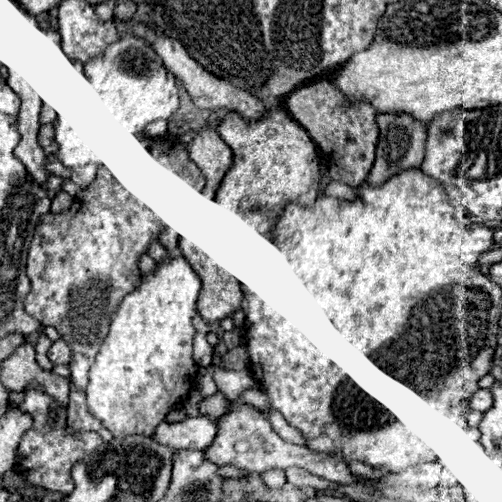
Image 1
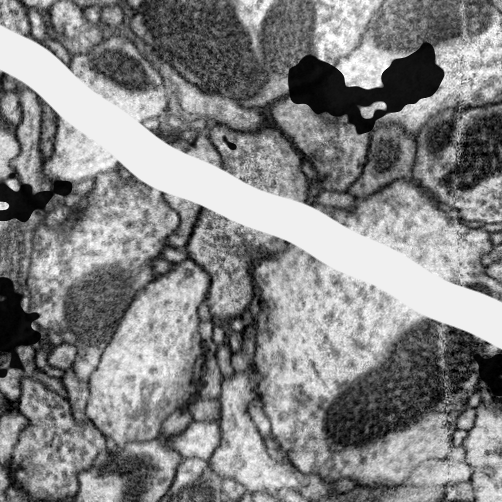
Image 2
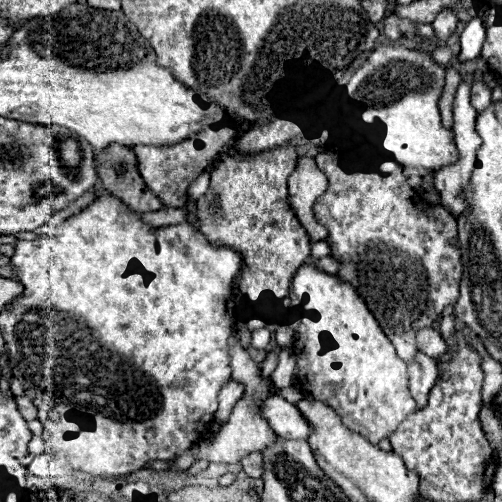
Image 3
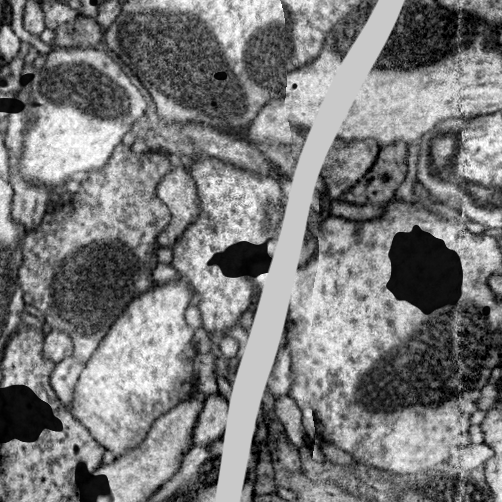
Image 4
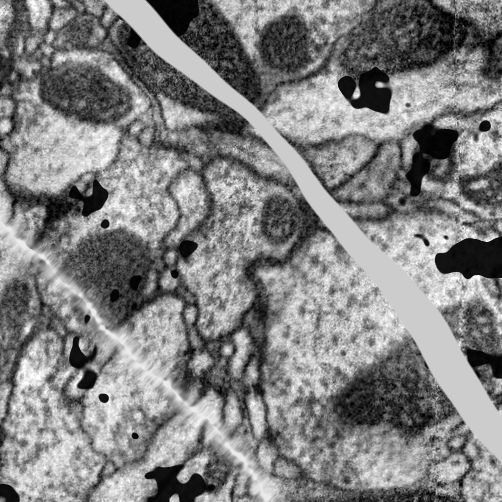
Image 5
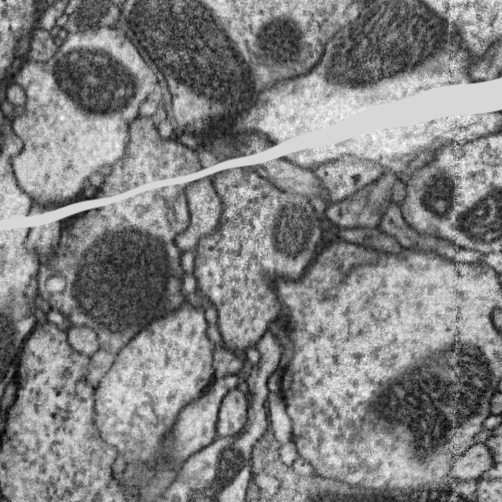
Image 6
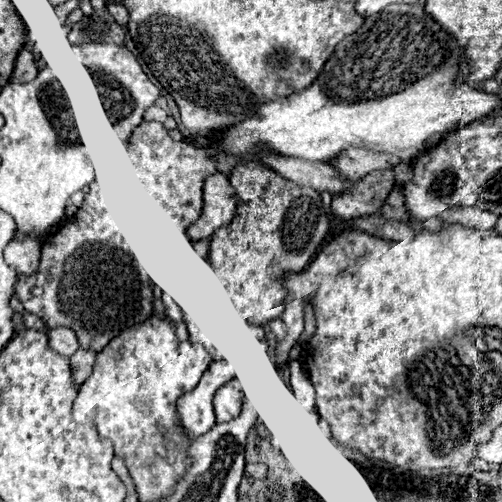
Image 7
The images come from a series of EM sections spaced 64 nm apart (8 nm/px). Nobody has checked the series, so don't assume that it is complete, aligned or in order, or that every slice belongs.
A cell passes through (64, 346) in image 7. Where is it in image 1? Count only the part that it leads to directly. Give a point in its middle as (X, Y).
(61, 353)

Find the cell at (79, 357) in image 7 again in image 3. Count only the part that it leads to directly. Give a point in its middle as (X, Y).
(422, 375)

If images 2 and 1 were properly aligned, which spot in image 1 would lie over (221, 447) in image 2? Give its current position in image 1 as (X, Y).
(225, 433)

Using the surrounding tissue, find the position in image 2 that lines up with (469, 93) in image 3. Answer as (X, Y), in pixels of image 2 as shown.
(22, 112)

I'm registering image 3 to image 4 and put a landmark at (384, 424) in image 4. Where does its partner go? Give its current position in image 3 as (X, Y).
(130, 431)

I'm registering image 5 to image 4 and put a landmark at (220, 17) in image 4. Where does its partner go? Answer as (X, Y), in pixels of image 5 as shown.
(236, 1)

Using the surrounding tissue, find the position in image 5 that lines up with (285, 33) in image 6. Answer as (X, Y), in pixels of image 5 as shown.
(288, 38)

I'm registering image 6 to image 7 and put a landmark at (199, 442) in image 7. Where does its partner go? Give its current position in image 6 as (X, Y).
(202, 451)

